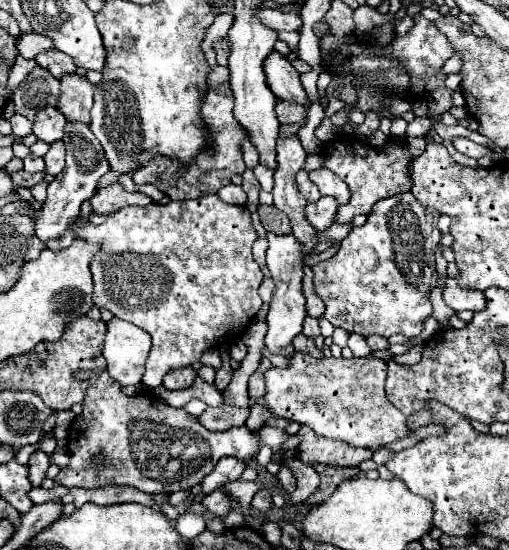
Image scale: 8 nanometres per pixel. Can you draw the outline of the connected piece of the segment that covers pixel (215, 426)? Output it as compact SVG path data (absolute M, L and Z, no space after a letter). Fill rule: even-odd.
M228 404L218 406L218 408L208 406L198 416L198 422L210 432L224 432L228 428L242 426L246 422L248 414L250 414L250 408L236 408L236 406L228 406Z

